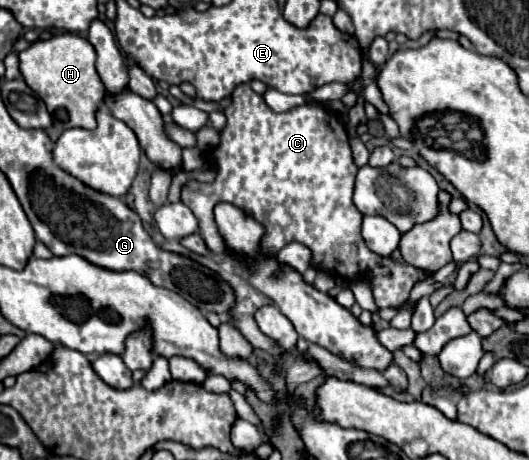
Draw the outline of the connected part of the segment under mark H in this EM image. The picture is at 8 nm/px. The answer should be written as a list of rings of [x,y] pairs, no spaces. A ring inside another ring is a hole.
[[[64,32],[48,40],[36,40],[18,54],[18,60],[24,82],[28,82],[28,86],[44,100],[48,112],[54,114],[60,108],[68,112],[66,128],[96,126],[94,114],[100,108],[100,102],[104,100],[104,84],[96,74],[96,52],[86,38]]]

